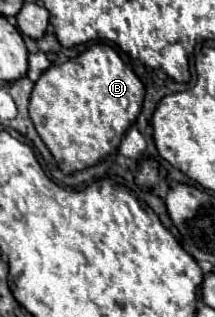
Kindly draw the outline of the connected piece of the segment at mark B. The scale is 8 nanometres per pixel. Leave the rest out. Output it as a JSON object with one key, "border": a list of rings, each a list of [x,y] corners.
{"border":[[[100,42],[92,44],[82,54],[64,64],[52,64],[34,84],[28,110],[36,132],[52,152],[60,170],[64,174],[70,174],[76,170],[84,170],[86,166],[92,166],[104,156],[118,150],[122,136],[140,114],[142,98],[144,98],[144,86],[140,78],[122,62],[118,52],[110,44]]]}

